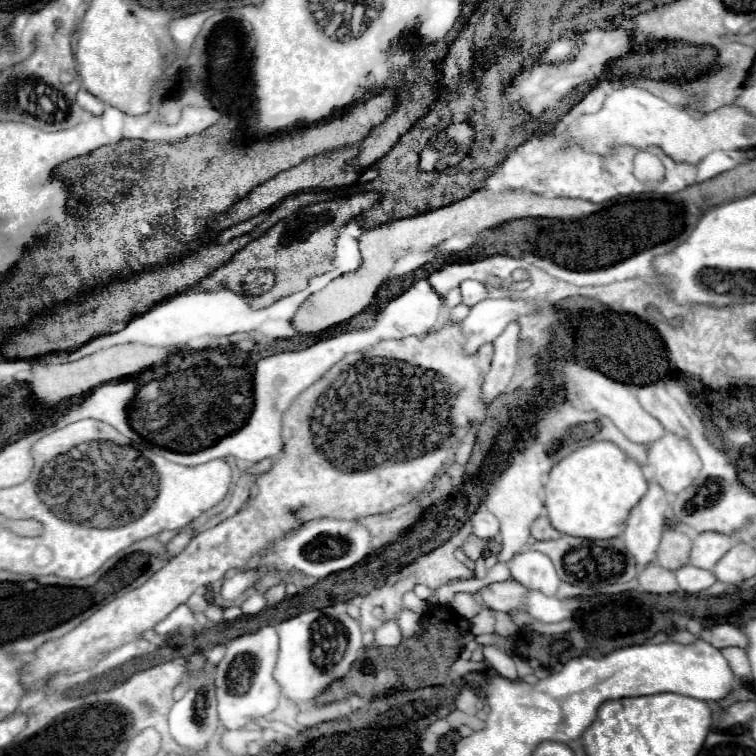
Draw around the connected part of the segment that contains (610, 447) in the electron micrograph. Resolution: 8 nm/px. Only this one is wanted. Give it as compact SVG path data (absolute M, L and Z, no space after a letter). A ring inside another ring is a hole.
M593 442L553 466L545 486L545 506L555 530L589 540L619 538L633 506L647 494L641 466L613 442Z

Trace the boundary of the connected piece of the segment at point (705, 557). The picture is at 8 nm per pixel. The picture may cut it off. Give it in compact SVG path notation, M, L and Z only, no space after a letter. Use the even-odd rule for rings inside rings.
M684 530L684 533L681 534L687 534L691 538L691 543L693 543L691 564L697 566L697 568L703 568L703 570L713 570L715 564L733 546L731 538L727 538L723 534L717 534L717 532L703 532L703 534L699 532L697 534L697 532Z

